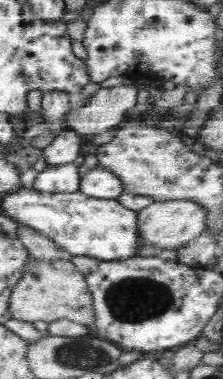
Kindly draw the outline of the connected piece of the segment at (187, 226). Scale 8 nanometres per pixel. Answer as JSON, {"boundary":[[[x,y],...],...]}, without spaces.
{"boundary":[[[189,201],[152,202],[136,212],[135,228],[140,245],[158,252],[178,252],[205,232],[205,213]]]}

